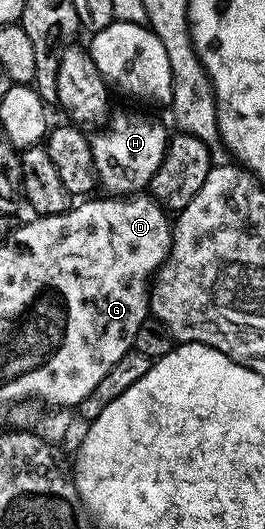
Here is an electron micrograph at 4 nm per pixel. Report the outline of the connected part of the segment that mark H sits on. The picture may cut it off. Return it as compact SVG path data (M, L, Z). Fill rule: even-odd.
M120 109L109 119L105 129L91 134L90 140L99 188L104 188L108 195L136 195L151 186L154 175L163 164L170 132L162 122L144 113L127 113Z

